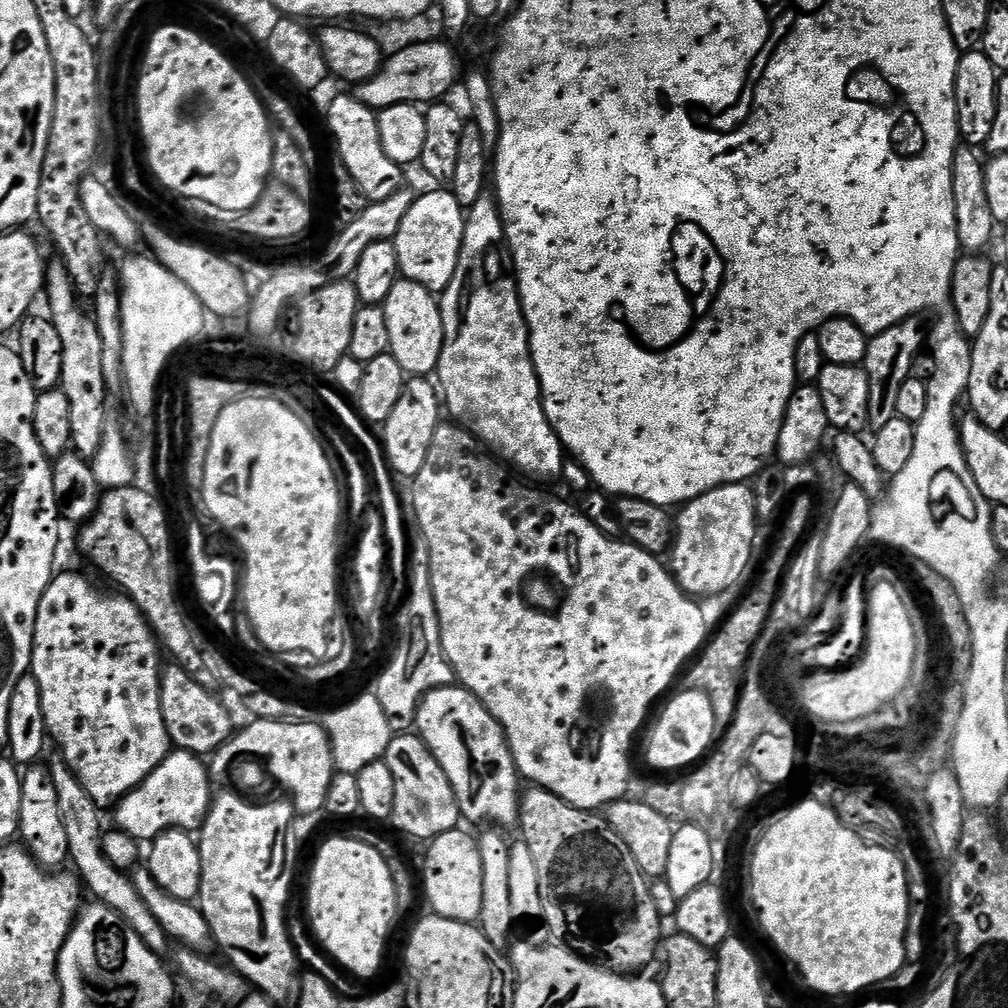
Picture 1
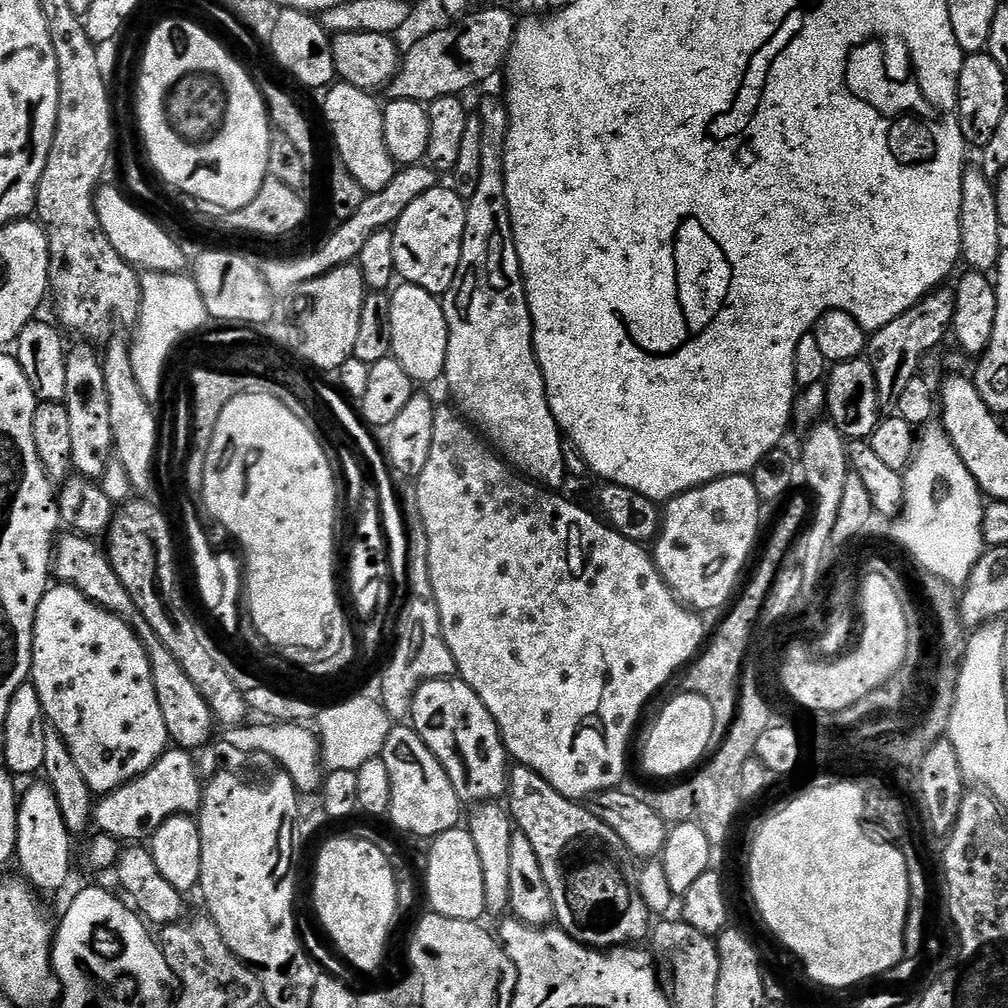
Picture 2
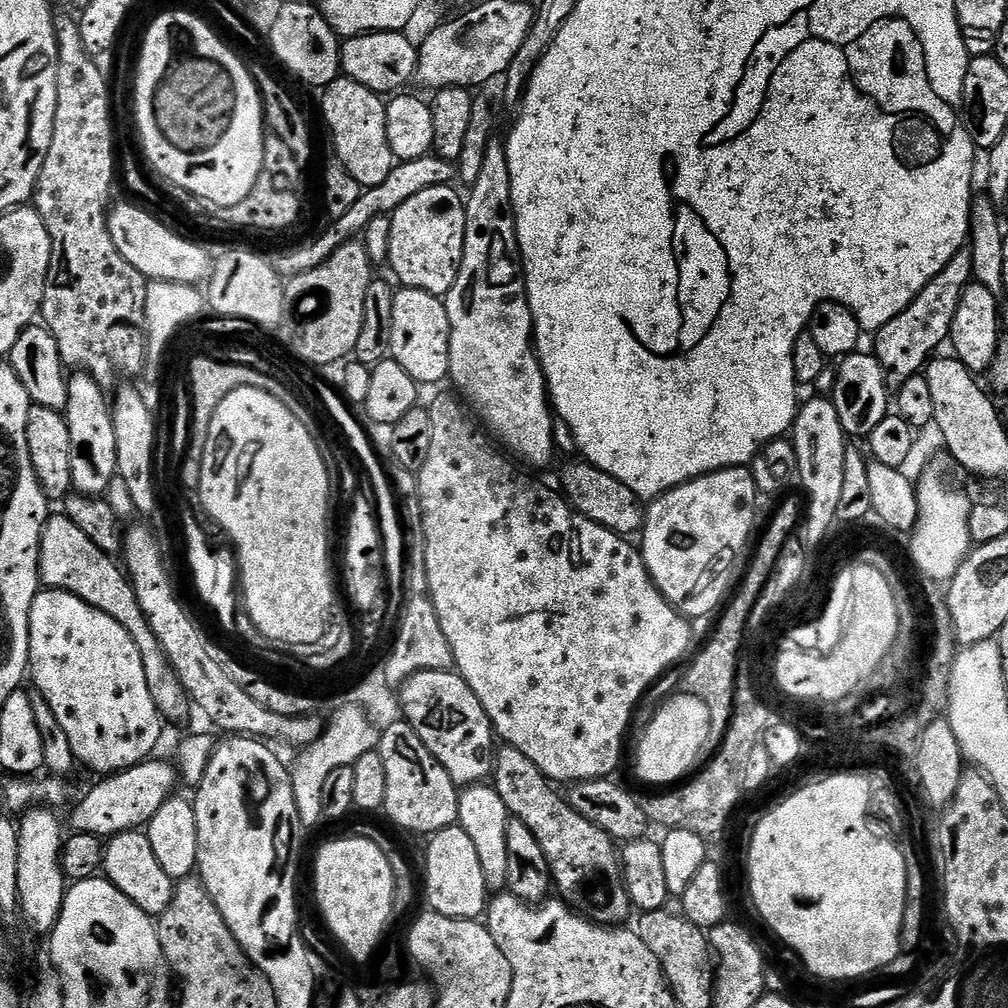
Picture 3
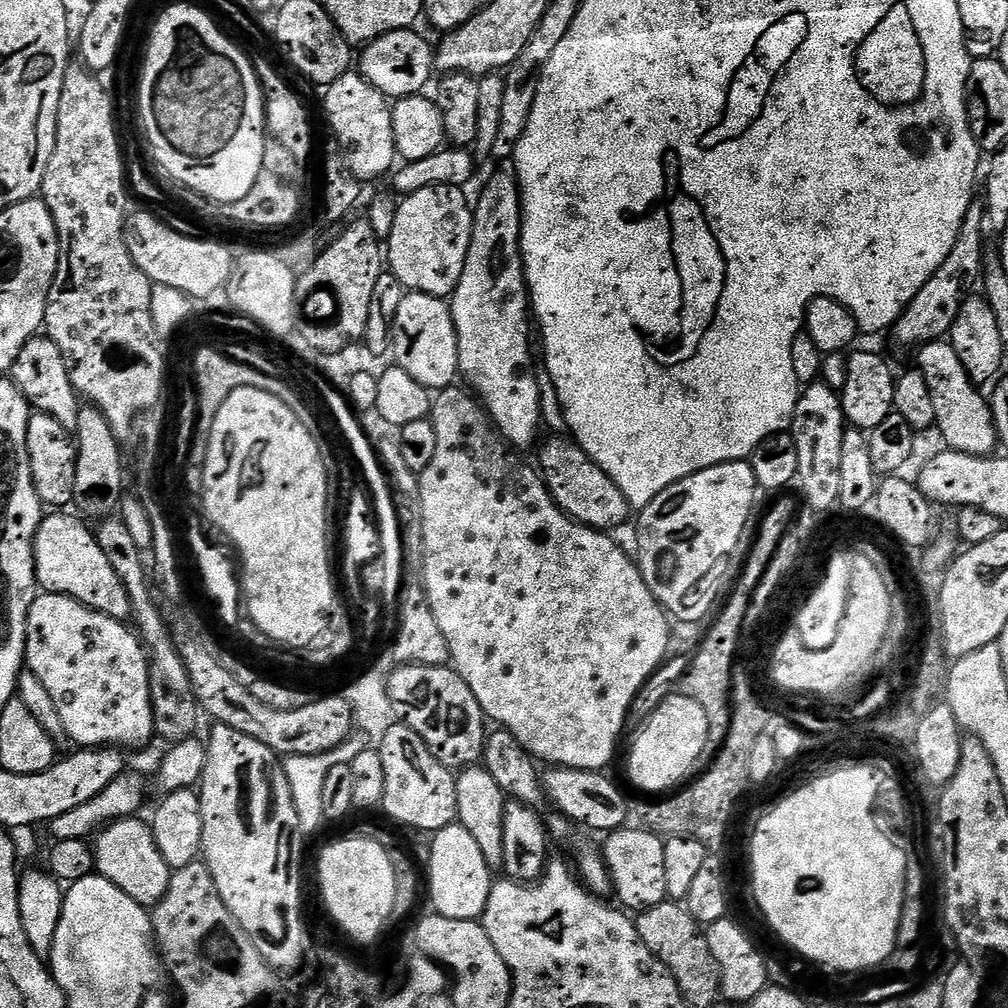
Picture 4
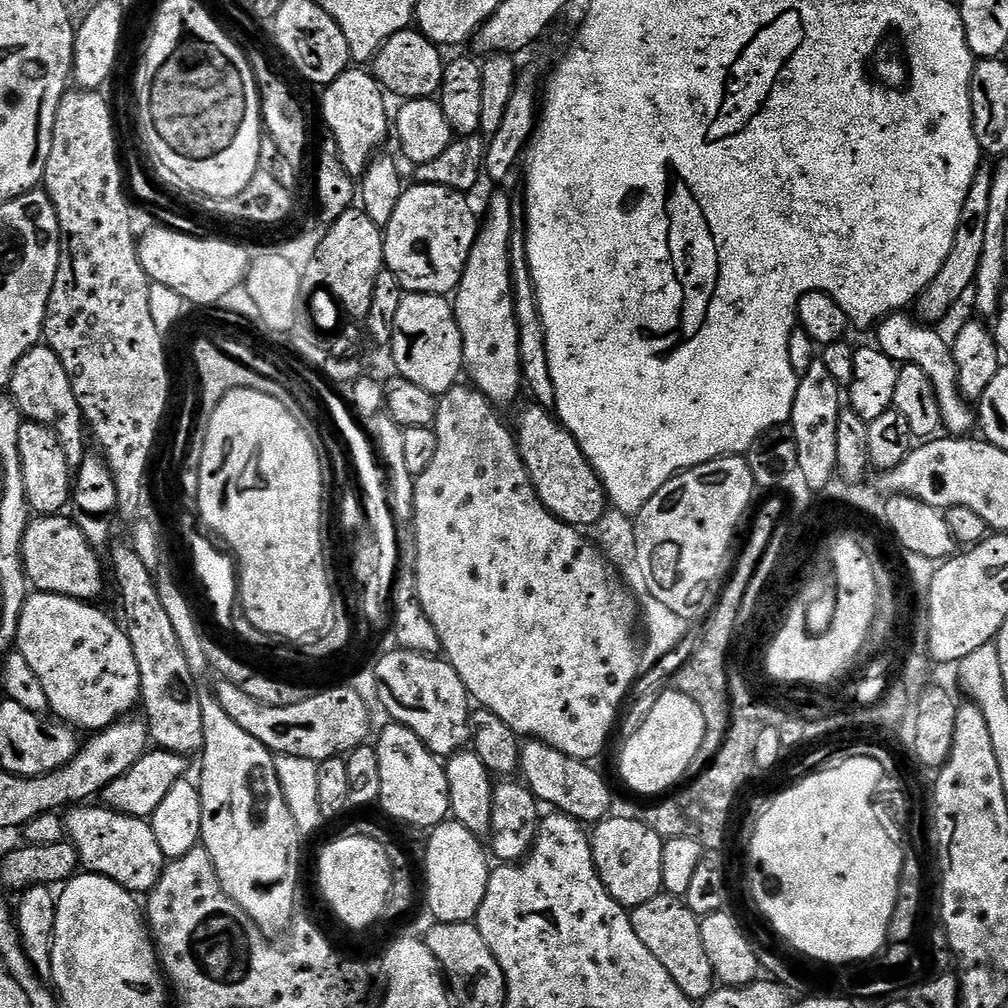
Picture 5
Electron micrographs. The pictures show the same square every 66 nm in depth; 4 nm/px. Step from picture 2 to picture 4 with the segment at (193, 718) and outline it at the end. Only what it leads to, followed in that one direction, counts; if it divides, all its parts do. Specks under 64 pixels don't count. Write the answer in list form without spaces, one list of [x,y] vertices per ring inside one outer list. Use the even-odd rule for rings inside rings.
[[[56,510],[45,515],[34,538],[36,583],[45,593],[69,596],[87,608],[93,608],[95,612],[121,622],[131,621],[132,611],[126,586],[122,586],[114,566],[110,566],[102,546],[98,546],[95,531],[87,526],[89,527],[79,515],[68,510]]]

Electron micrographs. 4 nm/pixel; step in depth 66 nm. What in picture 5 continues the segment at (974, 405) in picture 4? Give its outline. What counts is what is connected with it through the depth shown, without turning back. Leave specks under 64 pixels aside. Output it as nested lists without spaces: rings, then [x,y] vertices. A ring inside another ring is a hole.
[[[903,311],[893,312],[891,316],[884,317],[875,325],[875,343],[892,360],[901,365],[913,364],[926,370],[930,380],[934,382],[934,394],[938,394],[938,410],[940,422],[945,433],[963,437],[971,428],[974,428],[974,408],[969,401],[960,395],[958,382],[958,366],[954,362],[952,345],[935,327],[921,322],[915,315],[909,316]]]

